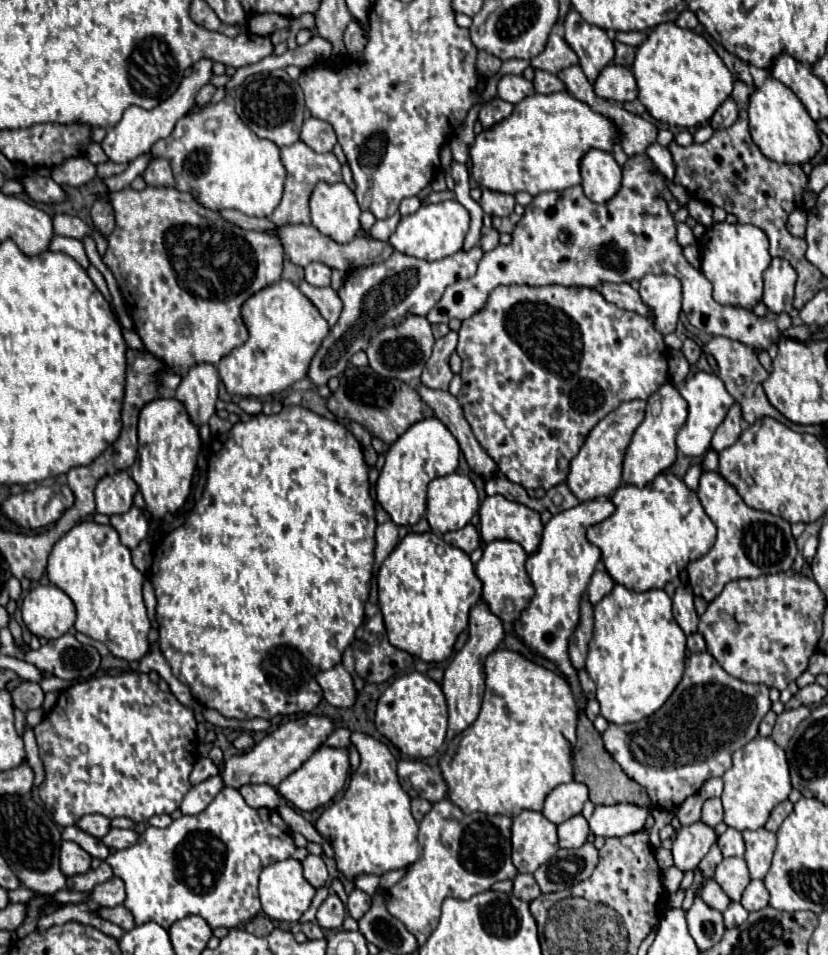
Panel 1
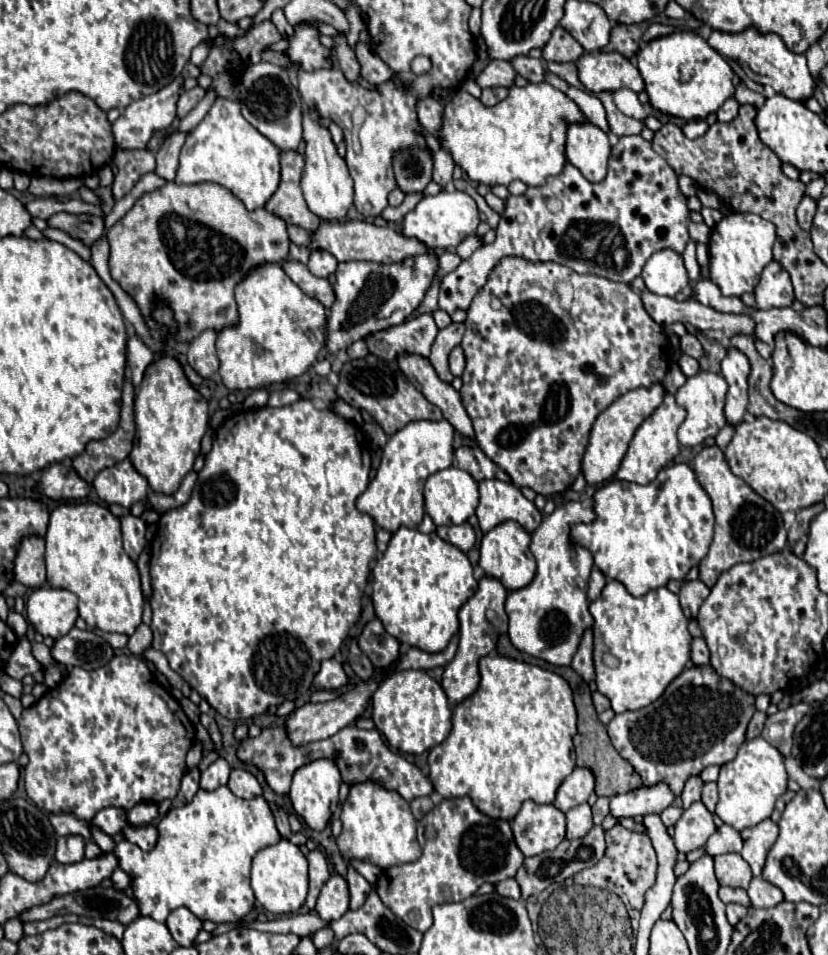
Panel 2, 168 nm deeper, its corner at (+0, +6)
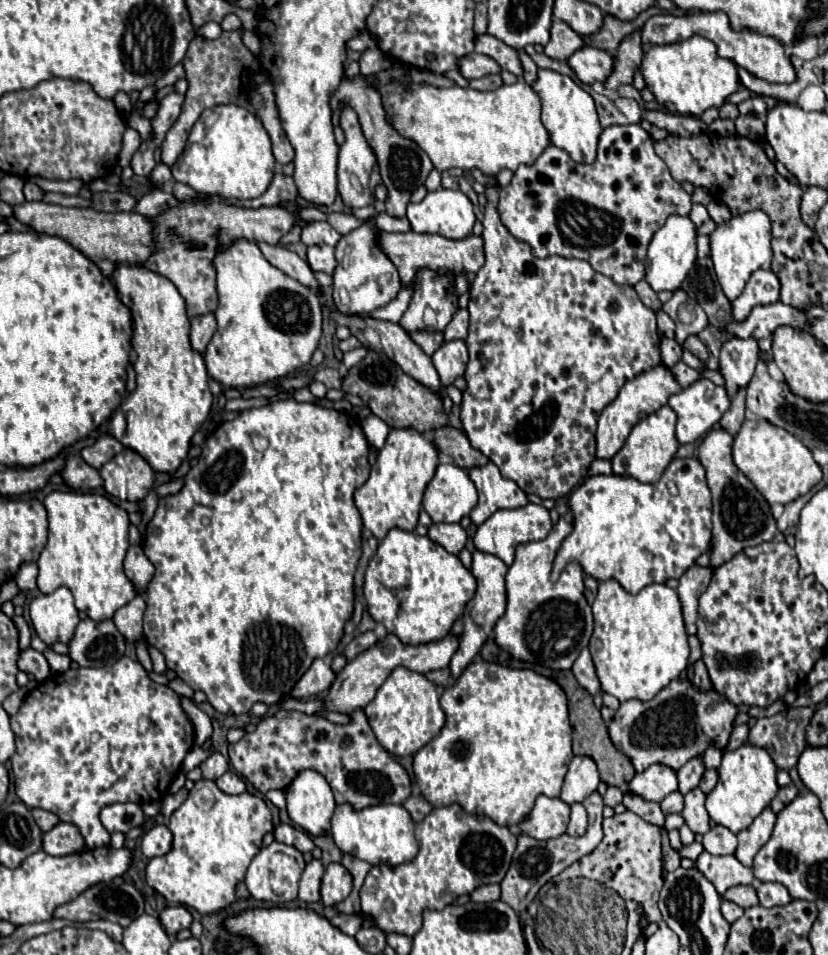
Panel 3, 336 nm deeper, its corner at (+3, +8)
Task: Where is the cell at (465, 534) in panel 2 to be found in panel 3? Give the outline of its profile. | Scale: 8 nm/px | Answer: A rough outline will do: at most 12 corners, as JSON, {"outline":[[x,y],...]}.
{"outline":[[431,524],[427,534],[451,554],[459,554],[467,534],[459,524]]}

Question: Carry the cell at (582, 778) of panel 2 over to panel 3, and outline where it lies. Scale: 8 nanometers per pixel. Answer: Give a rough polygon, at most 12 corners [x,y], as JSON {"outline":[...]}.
{"outline":[[575,756],[565,776],[561,800],[583,802],[599,786],[589,756]]}

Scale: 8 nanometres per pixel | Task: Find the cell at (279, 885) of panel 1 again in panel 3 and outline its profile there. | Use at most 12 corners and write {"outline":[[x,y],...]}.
{"outline":[[281,842],[265,846],[245,886],[271,904],[297,898],[305,860]]}

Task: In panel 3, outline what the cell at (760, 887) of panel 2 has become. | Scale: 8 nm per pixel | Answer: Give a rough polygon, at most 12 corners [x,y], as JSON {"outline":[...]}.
{"outline":[[777,882],[759,884],[759,902],[765,908],[787,906],[793,898]]}

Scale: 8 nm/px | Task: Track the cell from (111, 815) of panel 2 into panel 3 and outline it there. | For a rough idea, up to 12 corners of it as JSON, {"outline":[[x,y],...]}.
{"outline":[[119,802],[101,810],[107,832],[127,834],[145,822],[139,804]]}

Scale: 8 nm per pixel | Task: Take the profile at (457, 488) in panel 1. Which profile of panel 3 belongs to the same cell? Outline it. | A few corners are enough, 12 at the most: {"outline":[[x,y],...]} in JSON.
{"outline":[[441,464],[423,508],[433,522],[459,522],[477,504],[465,468]]}

